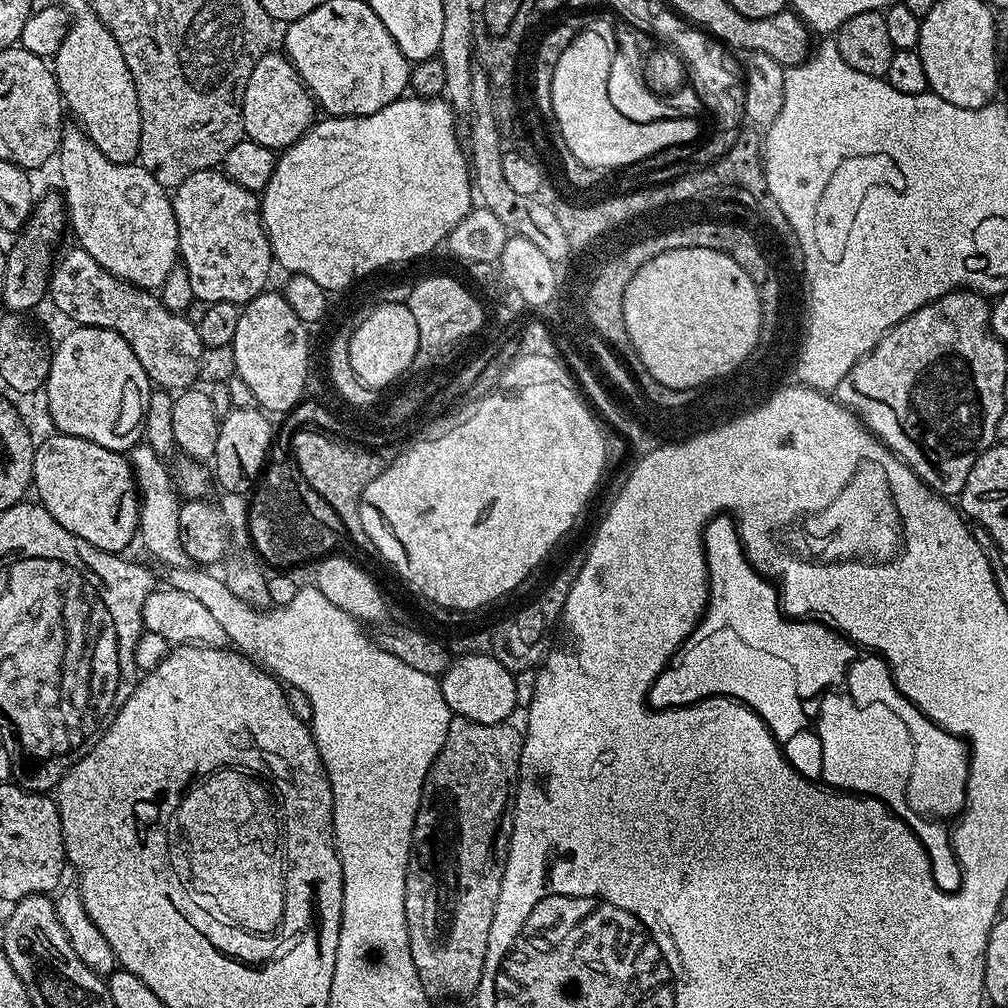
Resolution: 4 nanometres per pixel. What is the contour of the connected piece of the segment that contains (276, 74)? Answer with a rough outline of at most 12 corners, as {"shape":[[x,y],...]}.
{"shape":[[280,50],[254,66],[244,134],[283,150],[318,119],[318,105]]}

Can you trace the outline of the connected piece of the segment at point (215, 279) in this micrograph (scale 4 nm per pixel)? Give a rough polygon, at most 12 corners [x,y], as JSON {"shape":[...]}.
{"shape":[[207,168],[171,193],[207,305],[243,306],[274,261],[260,196]]}

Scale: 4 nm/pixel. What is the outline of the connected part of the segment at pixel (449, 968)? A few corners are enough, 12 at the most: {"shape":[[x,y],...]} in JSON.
{"shape":[[453,715],[406,870],[429,998],[471,997],[524,737]]}

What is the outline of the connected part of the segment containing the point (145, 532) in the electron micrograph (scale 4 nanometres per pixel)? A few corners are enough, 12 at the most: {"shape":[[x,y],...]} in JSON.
{"shape":[[131,449],[139,543],[161,565],[189,567],[178,539],[182,500],[169,465]]}

